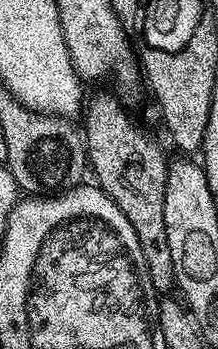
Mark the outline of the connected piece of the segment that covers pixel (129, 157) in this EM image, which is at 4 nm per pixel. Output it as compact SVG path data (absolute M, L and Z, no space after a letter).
M98 93L87 100L84 105L84 140L89 168L93 180L99 189L103 189L124 211L128 223L132 223L132 231L136 231L136 239L140 239L140 251L144 251L144 263L148 263L148 275L152 279L152 287L159 295L166 295L175 288L174 264L172 263L172 247L168 247L168 227L164 227L164 199L168 183L168 157L162 154L162 149L130 118L130 113L110 93Z

